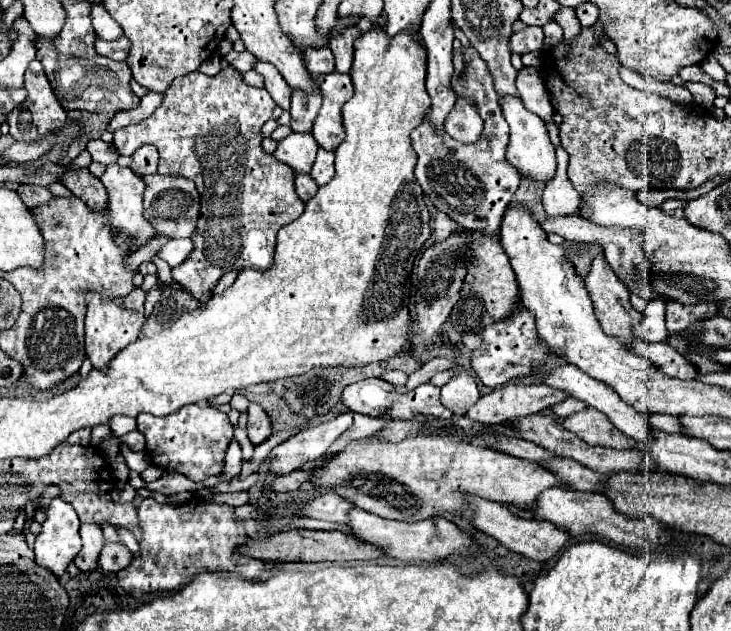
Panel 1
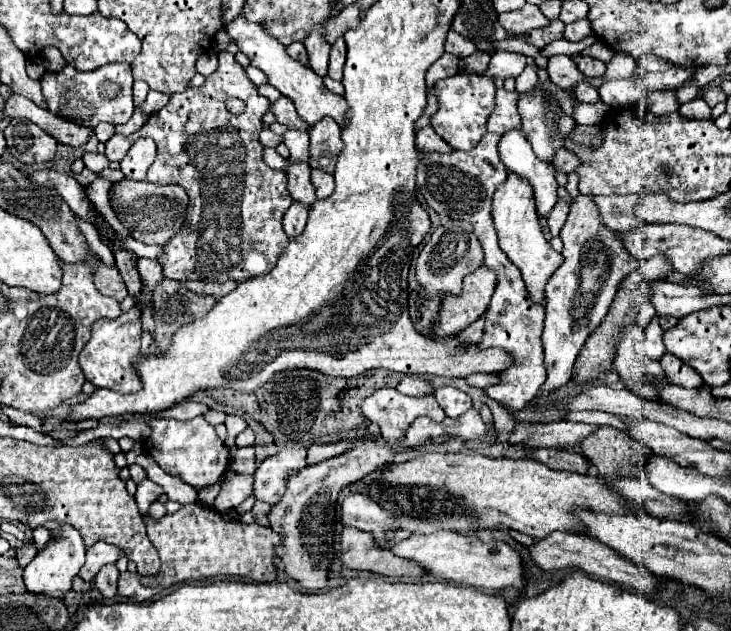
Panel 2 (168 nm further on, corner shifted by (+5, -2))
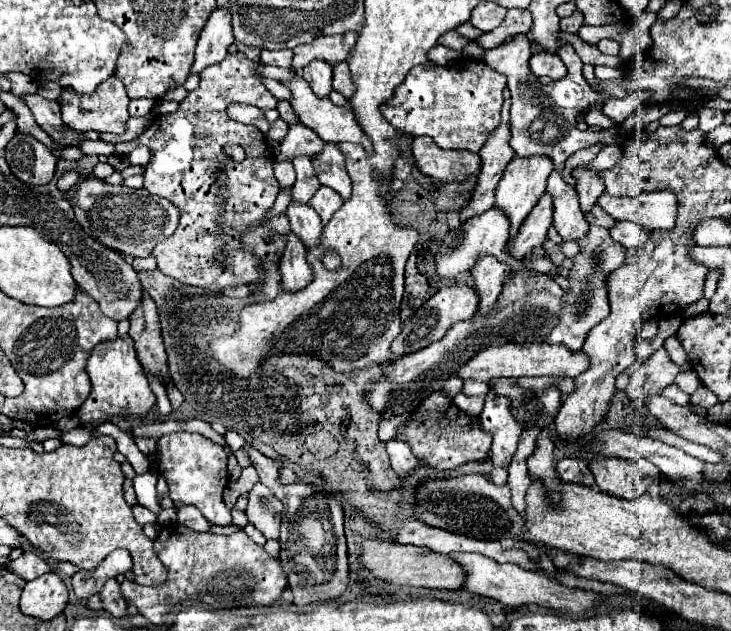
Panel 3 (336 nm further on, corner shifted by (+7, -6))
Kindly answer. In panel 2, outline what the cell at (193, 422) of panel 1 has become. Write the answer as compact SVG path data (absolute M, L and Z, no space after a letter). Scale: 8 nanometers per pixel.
M198 416L188 422L158 418L148 422L152 426L150 438L144 440L144 450L156 460L156 464L170 476L180 476L186 484L194 486L196 490L208 488L220 482L228 470L230 454L224 442L216 436L214 426L210 426L204 416Z

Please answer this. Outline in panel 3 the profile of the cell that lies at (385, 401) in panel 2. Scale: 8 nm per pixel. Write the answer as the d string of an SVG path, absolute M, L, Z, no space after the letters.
M392 438L386 442L386 450L390 454L390 462L392 462L392 468L398 476L406 476L412 468L418 466L418 458L412 454L412 448L410 444L398 440L398 438Z

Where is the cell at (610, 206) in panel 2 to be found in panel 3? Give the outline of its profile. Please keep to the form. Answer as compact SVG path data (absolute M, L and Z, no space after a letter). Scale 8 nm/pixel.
M594 206L594 210L590 210L590 212L586 214L586 220L588 220L590 224L604 226L604 228L612 228L612 226L616 224L616 220L614 220L606 210L602 210L600 206Z

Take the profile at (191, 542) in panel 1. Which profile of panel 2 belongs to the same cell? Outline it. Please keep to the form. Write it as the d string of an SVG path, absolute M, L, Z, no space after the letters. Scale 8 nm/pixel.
M186 504L174 514L166 514L156 520L144 516L148 538L160 554L162 568L156 576L140 576L124 572L118 580L118 594L134 602L146 602L152 598L152 586L174 586L190 580L206 580L214 576L240 576L256 582L276 580L276 546L280 538L274 530L260 524L228 522L218 512L202 508L200 504Z

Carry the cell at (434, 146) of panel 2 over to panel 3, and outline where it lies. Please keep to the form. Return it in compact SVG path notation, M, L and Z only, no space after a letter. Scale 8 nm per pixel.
M418 136L412 142L412 154L416 168L438 180L460 180L470 178L480 168L480 156L464 150L444 150L434 144L430 136Z

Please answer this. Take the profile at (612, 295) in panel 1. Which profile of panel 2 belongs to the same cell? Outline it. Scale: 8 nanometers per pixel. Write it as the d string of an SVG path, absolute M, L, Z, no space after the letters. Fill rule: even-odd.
M636 324L626 326L618 340L614 368L620 374L620 380L624 386L626 382L630 382L630 386L626 388L636 392L640 398L650 398L654 402L660 402L658 390L654 390L654 386L646 386L642 378L648 378L648 376L666 378L666 376L662 374L662 368L658 362L652 362L650 358L646 358L642 350L642 342L644 342L644 330ZM634 386L638 386L638 390L634 390Z

